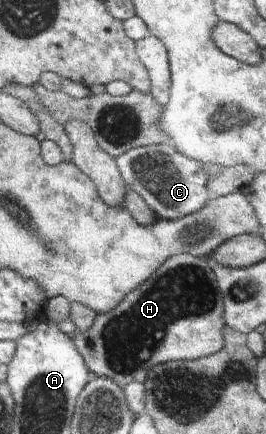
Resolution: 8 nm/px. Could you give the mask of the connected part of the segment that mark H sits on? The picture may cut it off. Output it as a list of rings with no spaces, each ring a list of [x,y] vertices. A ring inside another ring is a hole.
[[[178,254],[168,258],[139,288],[127,296],[112,311],[98,315],[90,329],[76,333],[73,339],[92,376],[107,377],[122,387],[130,382],[143,383],[154,365],[168,361],[188,361],[218,353],[225,344],[224,302],[207,257]]]

